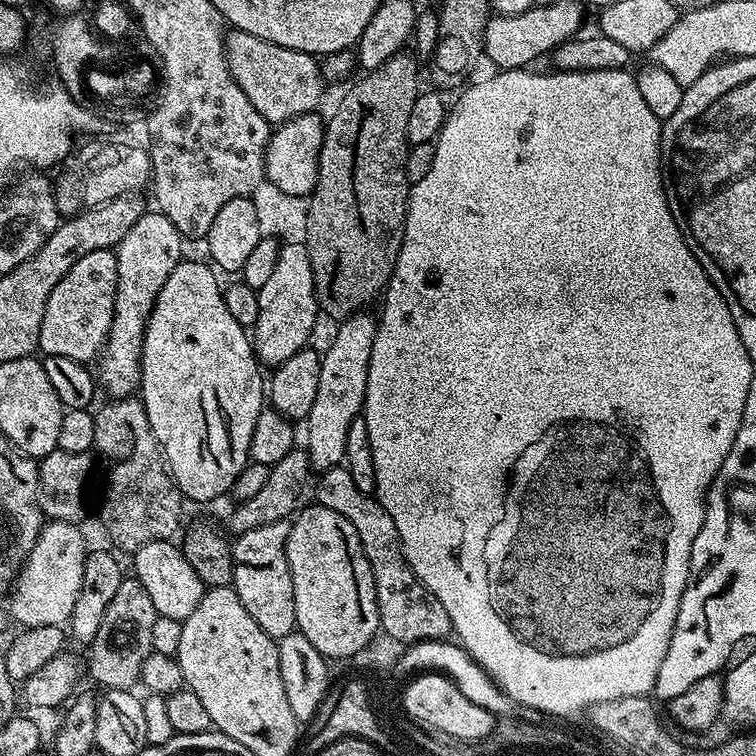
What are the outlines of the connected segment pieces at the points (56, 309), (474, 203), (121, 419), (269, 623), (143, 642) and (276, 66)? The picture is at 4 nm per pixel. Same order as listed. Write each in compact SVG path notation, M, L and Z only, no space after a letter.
M113 249L94 250L78 258L78 262L66 270L62 282L50 290L50 302L46 302L46 314L42 314L39 351L44 356L95 361L110 334L117 282L118 262Z
M598 69L588 72L532 72L536 70L500 70L496 78L481 85L469 83L456 105L447 109L444 125L434 143L433 165L426 178L411 185L408 190L408 209L404 223L404 237L400 253L388 286L383 293L384 309L378 312L374 350L370 354L370 370L366 382L366 394L362 418L370 434L370 450L374 450L374 474L376 475L376 501L394 518L402 554L410 570L424 584L424 589L450 614L455 639L471 654L472 659L504 689L504 693L516 701L539 712L552 716L568 716L571 712L591 709L594 704L610 702L614 698L648 696L655 689L658 670L666 658L670 638L678 618L678 606L682 602L684 587L689 582L688 567L692 561L692 543L698 538L698 530L704 521L704 505L708 488L717 483L721 475L726 454L734 446L734 438L746 410L746 394L754 378L754 361L746 354L742 338L734 326L730 306L720 291L710 282L706 270L694 258L690 246L682 238L670 214L670 206L664 193L664 172L660 168L660 130L662 121L646 106L638 82L632 72L625 69Z
M136 398L122 400L109 399L100 409L95 409L94 442L95 451L109 464L108 477L104 480L104 497L100 500L100 520L104 523L104 532L121 548L125 554L137 552L148 542L172 540L180 528L180 487L172 481L172 474L160 451L160 443L154 438L150 418L143 403Z
M291 519L270 522L266 526L254 526L254 530L239 533L231 541L232 583L246 614L262 626L272 640L286 638L297 631L294 614L294 582L290 574L290 562L286 558L286 538L290 534Z
M134 576L125 577L106 608L98 633L88 650L90 658L88 664L86 660L87 671L89 668L91 676L102 684L101 687L131 689L139 681L142 662L152 651L156 617L150 594L142 589L142 584Z
M231 29L225 35L224 52L231 76L269 125L279 126L318 108L324 79L317 57L266 42L265 39L236 29Z

